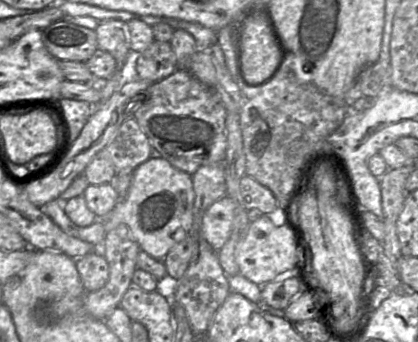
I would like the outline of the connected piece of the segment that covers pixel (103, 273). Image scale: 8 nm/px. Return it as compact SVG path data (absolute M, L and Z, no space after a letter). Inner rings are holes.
M99 251L75 259L76 269L87 292L101 289L109 277L109 265Z

